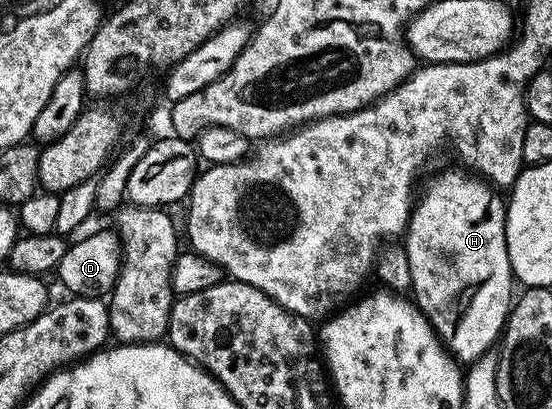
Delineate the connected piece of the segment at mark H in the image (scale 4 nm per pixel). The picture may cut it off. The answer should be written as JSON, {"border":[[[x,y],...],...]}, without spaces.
{"border":[[[458,169],[443,170],[428,180],[424,190],[422,187],[401,245],[409,256],[410,293],[415,305],[439,335],[443,349],[456,362],[470,364],[500,341],[513,305],[513,275],[506,250],[507,208],[504,199],[499,199],[500,191],[490,181],[482,182],[471,175],[474,173]]]}

